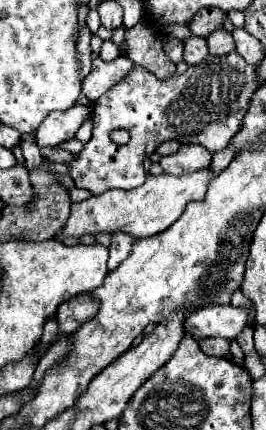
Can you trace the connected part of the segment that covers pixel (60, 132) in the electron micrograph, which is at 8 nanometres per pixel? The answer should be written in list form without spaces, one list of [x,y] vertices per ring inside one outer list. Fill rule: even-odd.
[[[74,105],[66,111],[52,111],[36,129],[38,147],[56,147],[66,139],[72,139],[86,119],[90,119],[92,109],[88,105]]]

